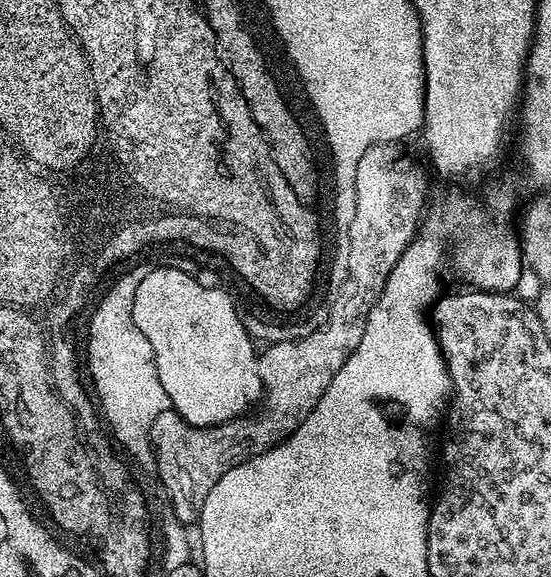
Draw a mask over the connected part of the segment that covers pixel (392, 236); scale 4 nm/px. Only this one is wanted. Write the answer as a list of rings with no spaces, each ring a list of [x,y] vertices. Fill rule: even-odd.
[[[381,141],[373,143],[370,149],[366,149],[366,153],[362,153],[362,161],[358,161],[358,173],[356,174],[354,221],[350,221],[350,233],[348,234],[350,261],[346,277],[338,289],[336,299],[332,302],[328,320],[318,330],[289,343],[274,343],[263,348],[265,351],[262,351],[258,359],[260,379],[264,382],[262,402],[259,406],[251,413],[220,423],[217,427],[195,427],[171,409],[165,409],[162,413],[158,413],[158,417],[154,417],[154,425],[150,425],[152,451],[156,454],[159,476],[162,477],[162,485],[166,489],[179,523],[192,525],[199,520],[202,505],[210,489],[218,485],[222,473],[284,442],[289,435],[294,433],[294,429],[301,427],[306,417],[310,417],[314,405],[318,405],[322,393],[326,393],[330,381],[334,381],[334,373],[338,373],[338,369],[342,369],[350,353],[358,349],[358,341],[362,341],[362,333],[366,329],[370,309],[374,309],[386,285],[386,277],[390,275],[390,269],[416,238],[422,216],[426,211],[424,198],[428,195],[428,179],[410,160],[403,159],[396,147],[399,146],[395,142]]]

